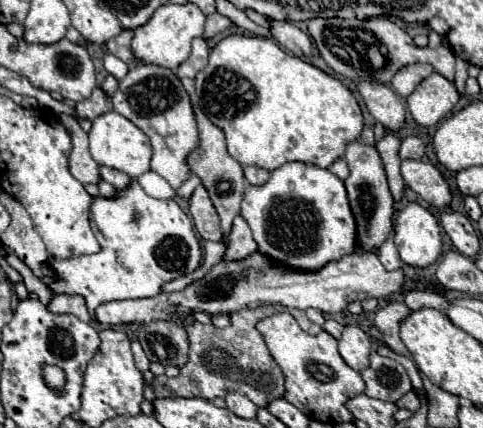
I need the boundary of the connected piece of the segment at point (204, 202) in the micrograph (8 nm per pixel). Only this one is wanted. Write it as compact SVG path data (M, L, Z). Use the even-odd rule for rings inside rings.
M197 186L197 190L193 192L193 196L189 200L189 210L191 210L197 232L205 240L221 240L223 234L221 234L221 226L219 226L219 216L203 186Z

